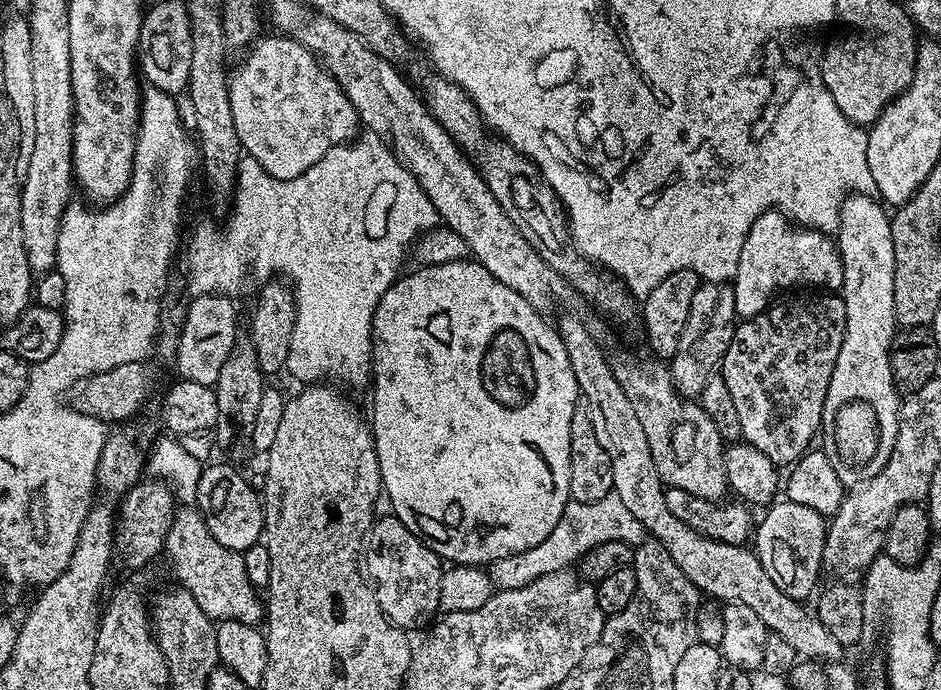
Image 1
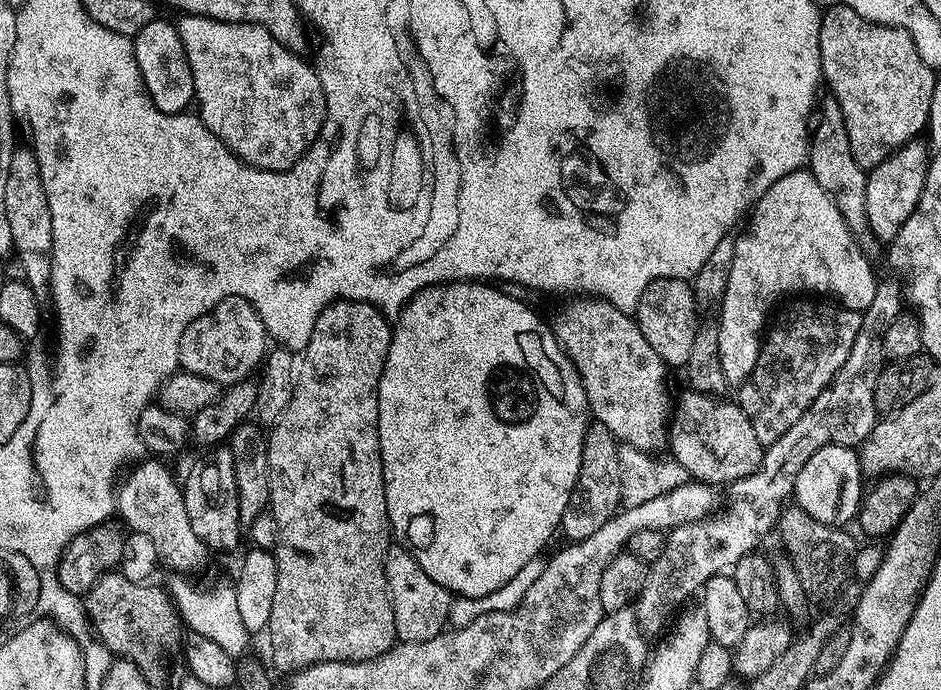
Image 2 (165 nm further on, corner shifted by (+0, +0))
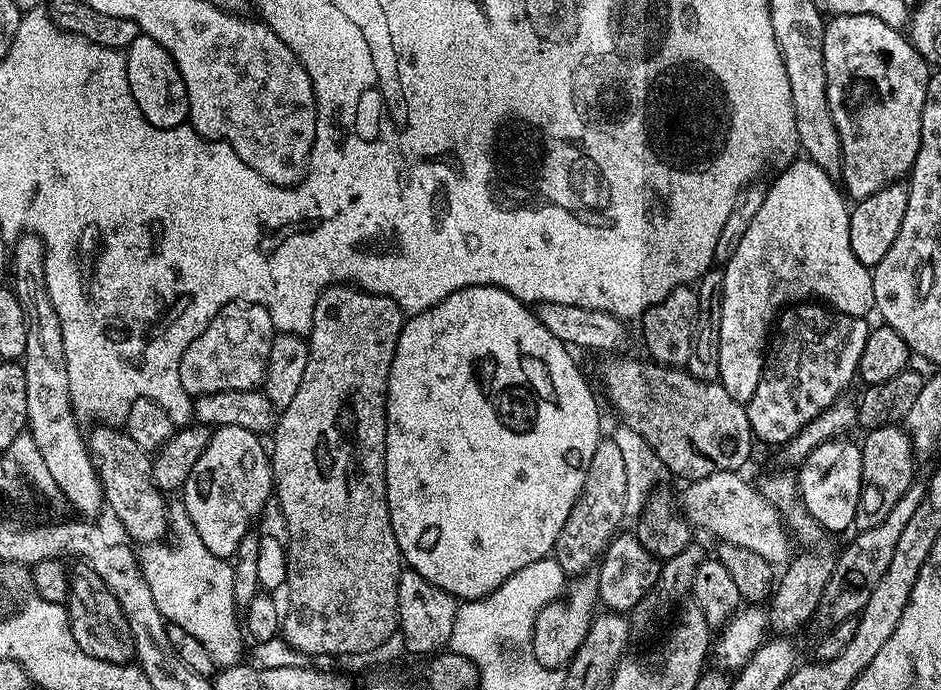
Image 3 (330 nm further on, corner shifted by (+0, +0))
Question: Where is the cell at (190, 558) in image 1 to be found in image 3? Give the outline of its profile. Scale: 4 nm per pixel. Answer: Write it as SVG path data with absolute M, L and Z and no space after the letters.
M111 424L96 426L92 433L87 433L86 443L100 474L104 503L109 509L112 507L117 522L124 527L123 535L140 546L161 543L169 535L168 504L164 501L167 500L165 493L152 481L149 453L144 452L127 432Z

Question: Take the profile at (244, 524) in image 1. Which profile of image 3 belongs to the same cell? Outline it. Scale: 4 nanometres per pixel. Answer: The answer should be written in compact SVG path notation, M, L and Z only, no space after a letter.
M219 426L213 431L206 450L202 450L202 458L198 458L198 462L194 462L194 470L190 470L190 478L182 489L182 512L190 518L190 522L194 522L194 530L198 530L198 538L202 538L210 554L225 558L235 557L238 542L242 542L247 532L253 531L252 523L259 518L260 511L267 506L268 500L270 504L273 499L272 461L265 441L263 444L260 440L263 439L257 433L242 426Z

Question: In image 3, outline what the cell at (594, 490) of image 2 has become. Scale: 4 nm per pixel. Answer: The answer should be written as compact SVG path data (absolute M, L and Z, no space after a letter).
M602 438L594 450L594 458L590 458L590 466L584 475L584 485L570 510L570 518L566 518L566 526L562 526L562 530L558 530L554 558L558 562L558 566L562 566L562 570L569 577L575 578L587 573L591 569L588 567L591 564L593 567L603 556L604 549L608 547L608 543L612 541L613 536L621 531L622 525L620 523L625 523L626 520L623 512L625 509L625 497L626 473L621 451L618 450L616 441L611 438Z

